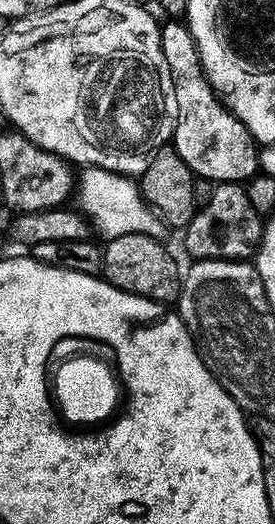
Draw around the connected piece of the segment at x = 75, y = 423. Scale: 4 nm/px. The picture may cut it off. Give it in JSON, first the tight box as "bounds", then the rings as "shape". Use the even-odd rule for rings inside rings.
{"bounds":[46,333,120,439],"shape":[[[91,333],[63,334],[59,336],[58,348],[52,353],[48,367],[46,368],[46,400],[49,402],[52,418],[59,430],[70,432],[73,437],[86,437],[86,439],[92,435],[109,433],[112,425],[117,423],[120,415],[118,406],[116,410],[116,390],[118,394],[118,371],[116,368],[115,345],[113,342],[109,342],[108,338],[105,339],[100,337],[99,334]]]}

